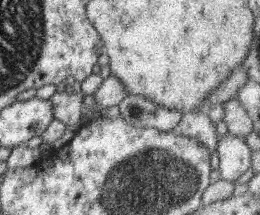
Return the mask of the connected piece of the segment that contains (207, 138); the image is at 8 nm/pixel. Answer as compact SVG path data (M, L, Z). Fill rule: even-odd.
M186 111L182 113L179 125L182 135L197 139L206 144L210 151L216 151L218 141L216 139L216 126L206 114L198 111Z

